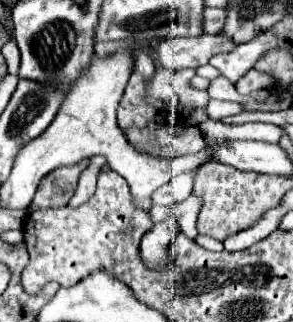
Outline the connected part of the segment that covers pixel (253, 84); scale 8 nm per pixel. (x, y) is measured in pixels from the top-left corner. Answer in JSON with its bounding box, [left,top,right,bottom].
[236,69,276,95]

